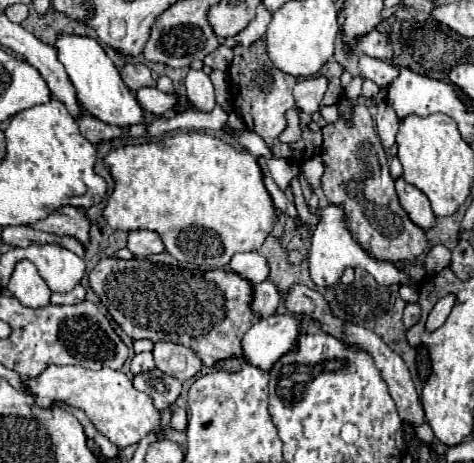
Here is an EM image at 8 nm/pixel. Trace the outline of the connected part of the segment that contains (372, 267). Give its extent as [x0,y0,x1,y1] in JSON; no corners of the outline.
[308,205,418,285]

